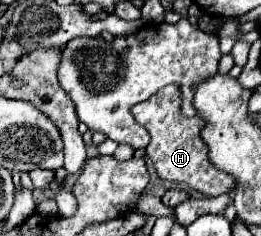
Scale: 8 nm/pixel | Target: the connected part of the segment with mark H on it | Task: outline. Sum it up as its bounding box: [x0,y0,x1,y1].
[132,84,234,196]

